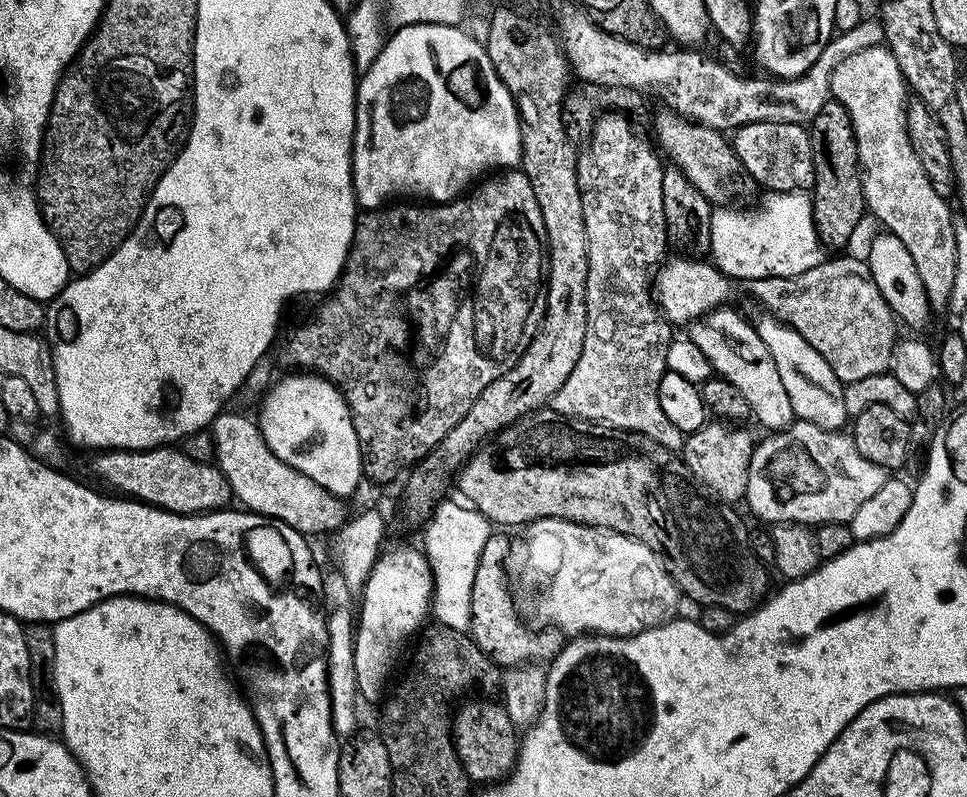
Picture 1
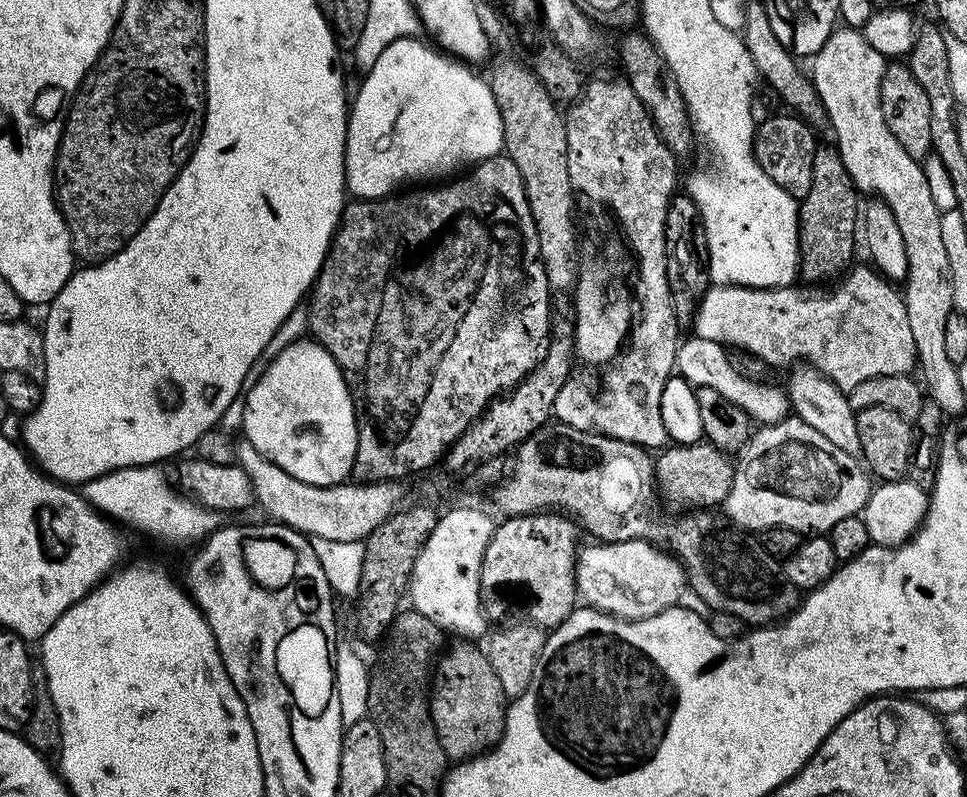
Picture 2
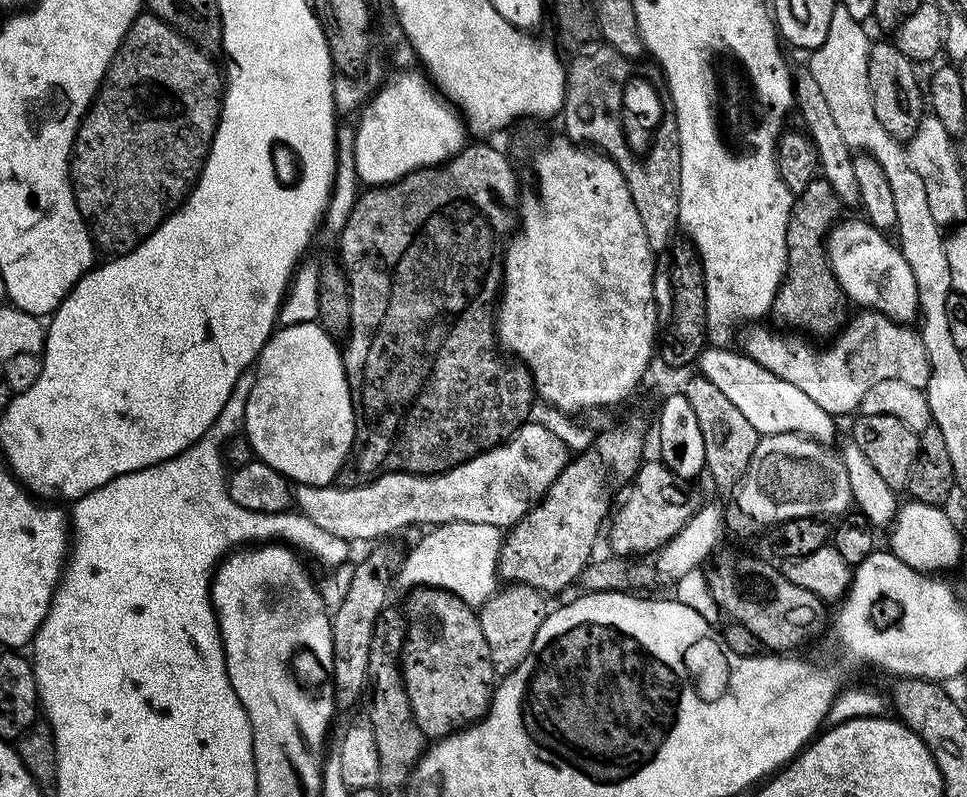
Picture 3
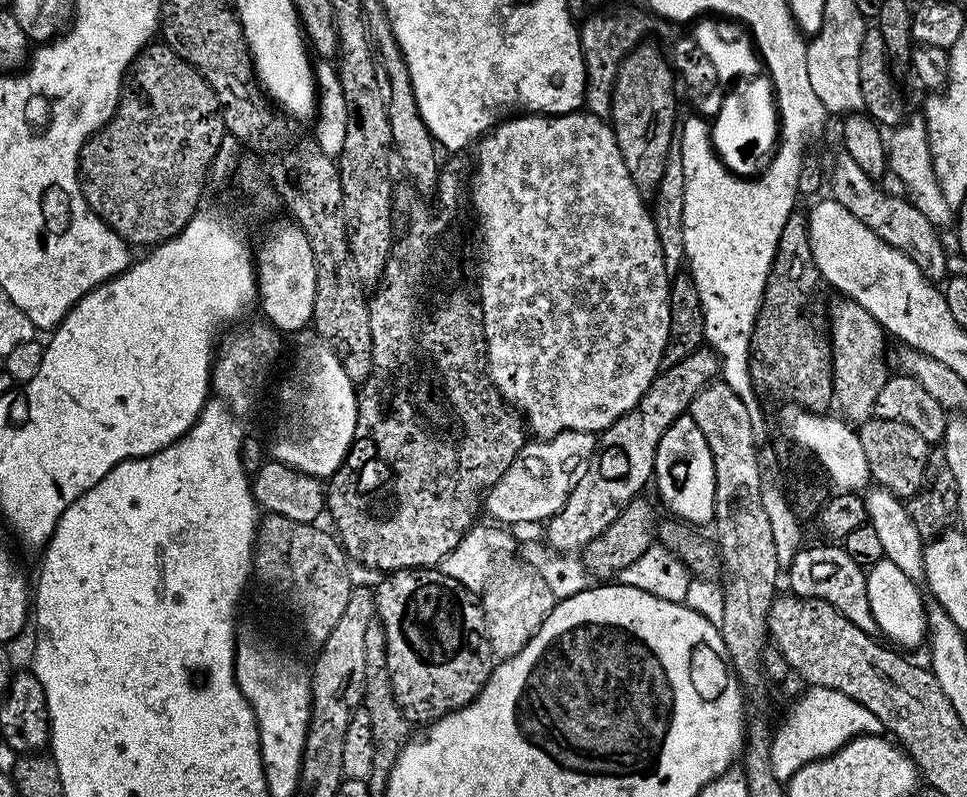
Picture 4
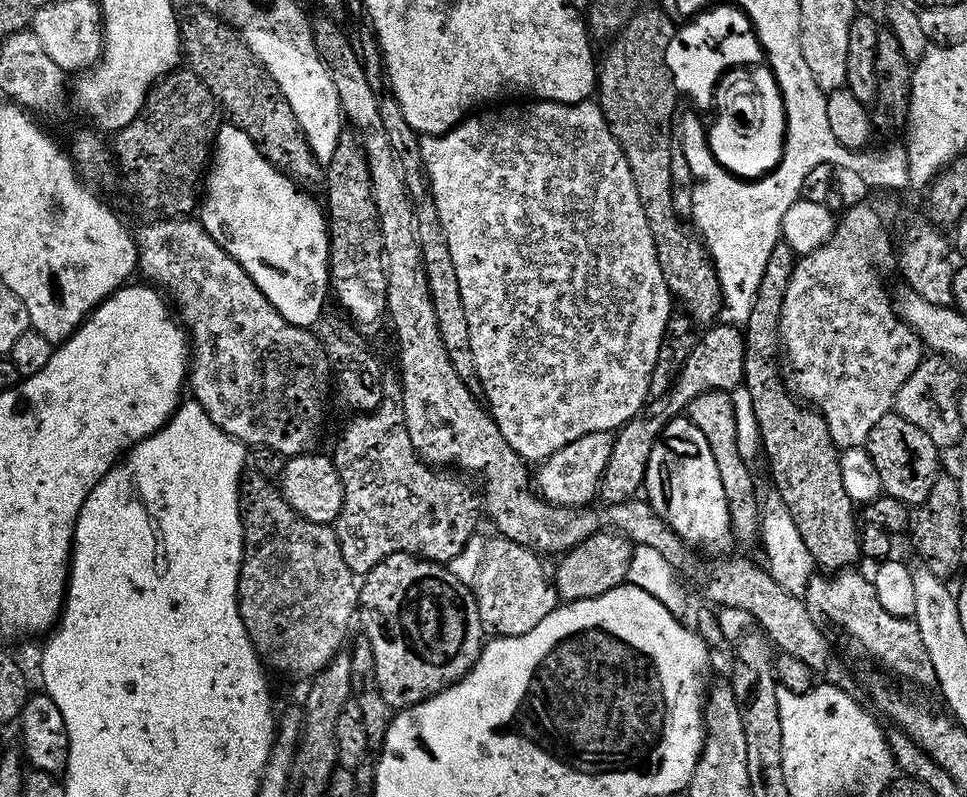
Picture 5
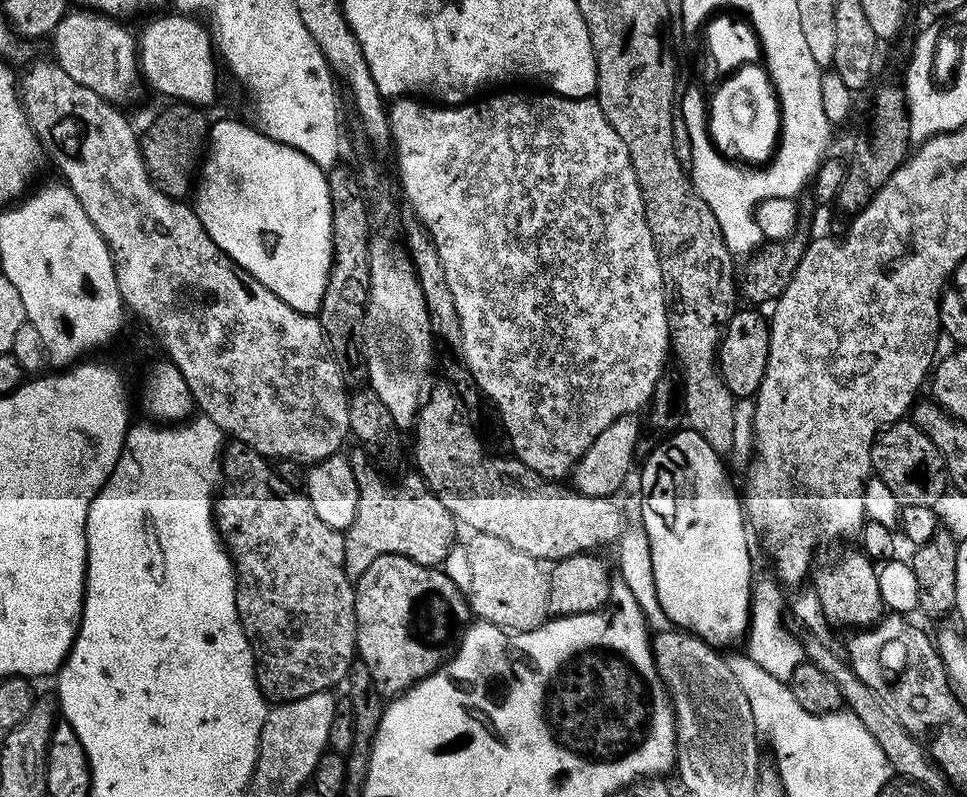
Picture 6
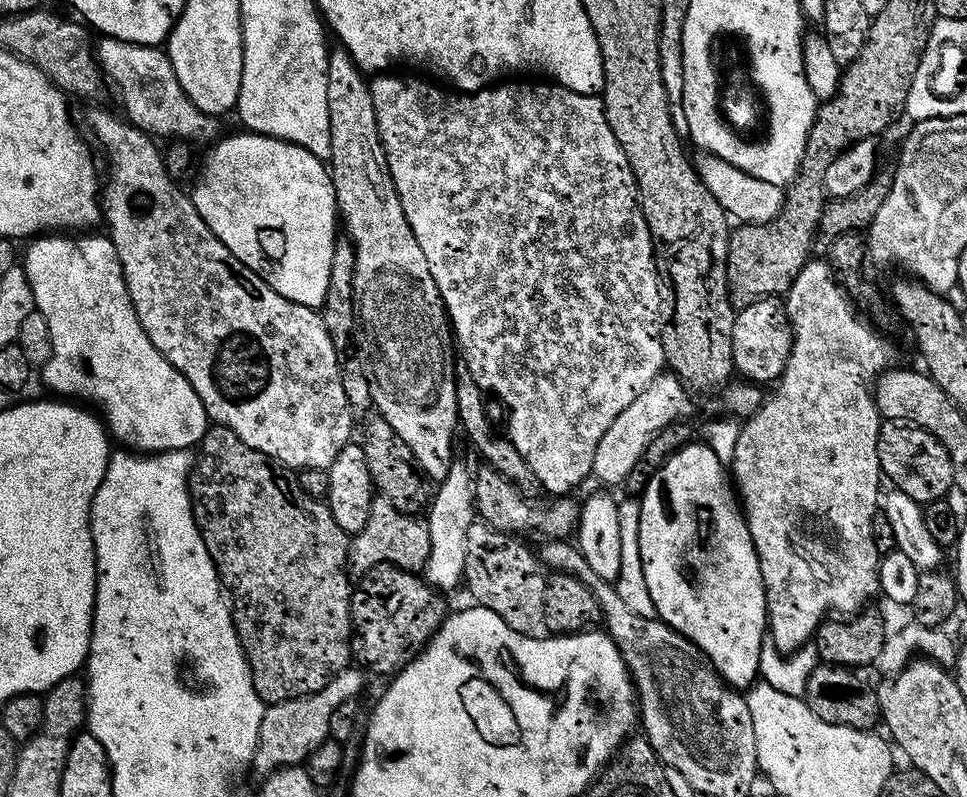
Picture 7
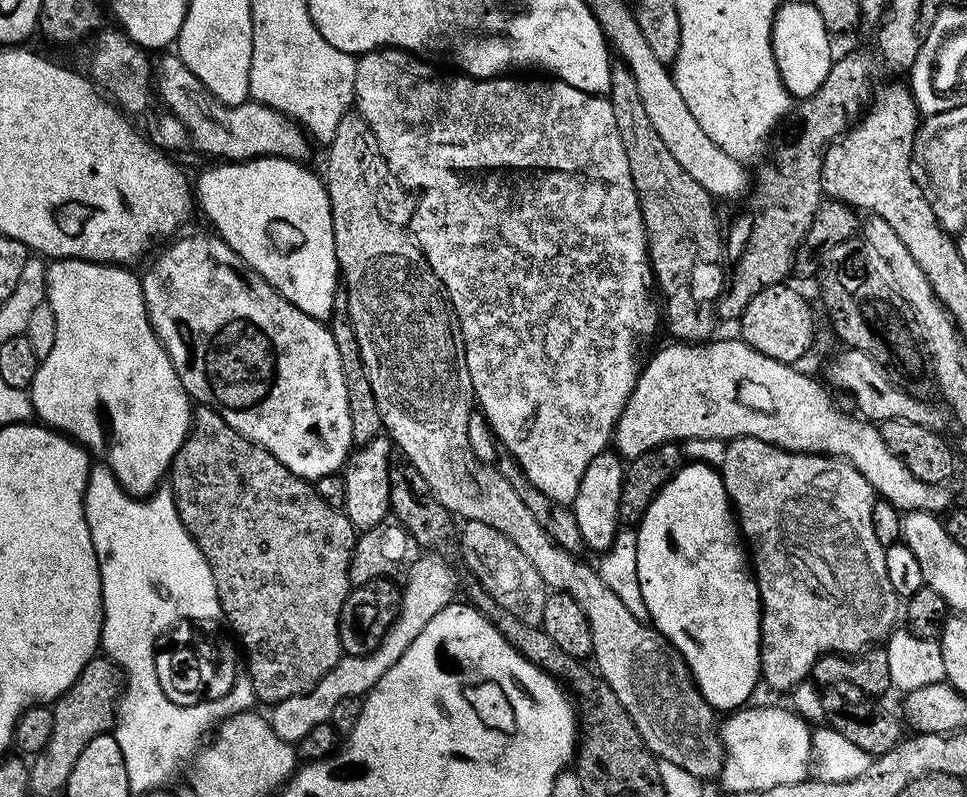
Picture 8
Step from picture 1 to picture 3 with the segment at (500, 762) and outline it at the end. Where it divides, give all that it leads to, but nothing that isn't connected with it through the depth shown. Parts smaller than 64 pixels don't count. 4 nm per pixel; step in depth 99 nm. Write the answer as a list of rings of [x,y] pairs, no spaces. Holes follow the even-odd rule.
[[[420,586],[408,600],[406,639],[402,653],[402,683],[408,693],[412,716],[425,737],[443,738],[479,721],[488,711],[494,695],[494,673],[490,650],[482,634],[479,615],[450,592]]]

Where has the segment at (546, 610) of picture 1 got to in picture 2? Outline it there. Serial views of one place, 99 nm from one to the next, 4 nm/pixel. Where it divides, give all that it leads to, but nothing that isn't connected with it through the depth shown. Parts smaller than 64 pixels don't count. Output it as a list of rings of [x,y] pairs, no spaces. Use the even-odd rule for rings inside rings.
[[[647,540],[617,544],[592,542],[589,548],[581,547],[576,558],[576,591],[579,599],[589,608],[597,608],[622,620],[645,620],[665,612],[678,604],[679,592],[684,587],[686,577],[680,561]]]

